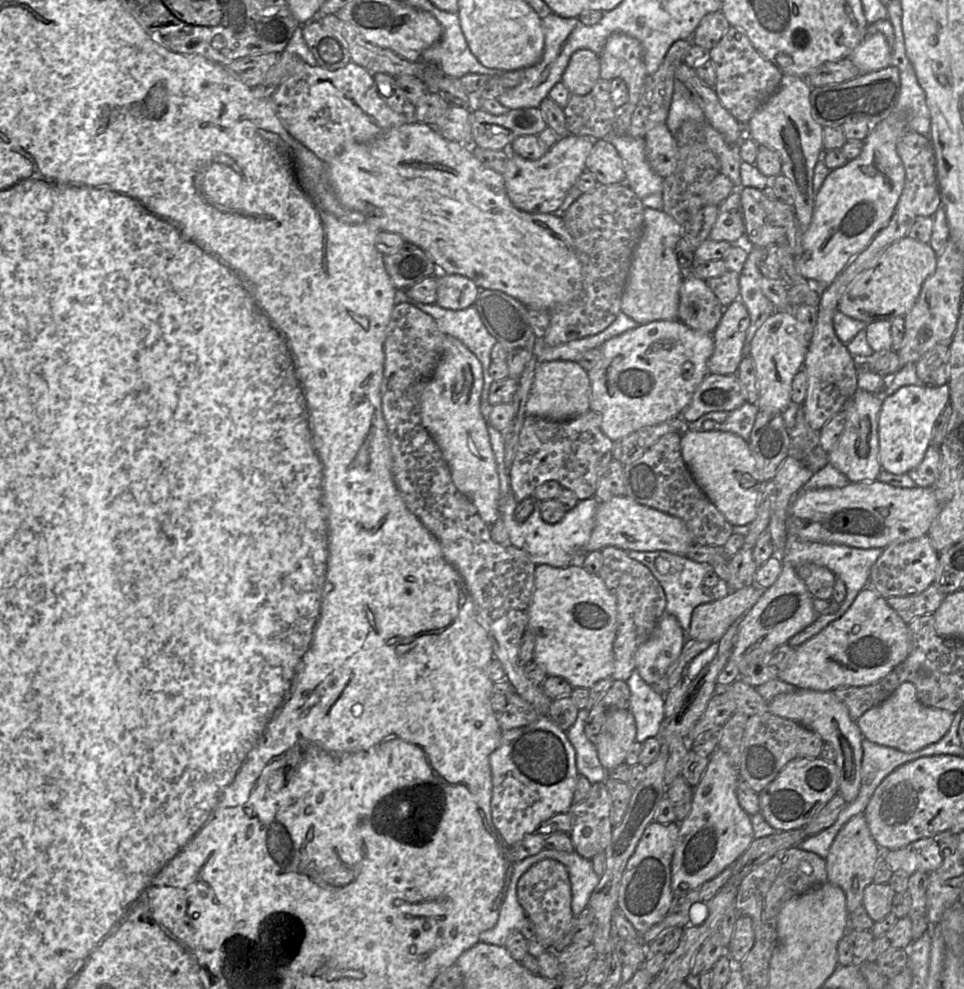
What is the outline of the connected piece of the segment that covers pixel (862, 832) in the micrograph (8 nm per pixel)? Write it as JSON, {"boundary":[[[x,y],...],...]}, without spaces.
{"boundary":[[[864,813],[853,816],[836,835],[826,859],[828,882],[839,886],[846,895],[849,914],[862,903],[865,888],[873,882],[883,850],[875,842]]]}

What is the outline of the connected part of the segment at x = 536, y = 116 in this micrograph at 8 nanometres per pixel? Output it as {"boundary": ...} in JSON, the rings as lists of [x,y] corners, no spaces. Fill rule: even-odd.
{"boundary":[[[474,105],[472,112],[472,141],[484,149],[508,149],[516,138],[538,136],[548,127],[538,107],[511,109],[505,114],[493,115]]]}

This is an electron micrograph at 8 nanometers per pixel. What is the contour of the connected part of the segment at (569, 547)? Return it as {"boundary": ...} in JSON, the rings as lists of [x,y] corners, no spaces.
{"boundary":[[[513,492],[501,496],[499,514],[503,519],[510,543],[524,550],[535,565],[548,564],[553,567],[582,566],[587,553],[583,551],[595,525],[595,514],[599,501],[595,497],[579,500],[574,508],[567,511],[563,518],[554,524],[546,523],[540,512],[540,501],[536,499],[533,512],[523,522],[515,518],[517,501]]]}

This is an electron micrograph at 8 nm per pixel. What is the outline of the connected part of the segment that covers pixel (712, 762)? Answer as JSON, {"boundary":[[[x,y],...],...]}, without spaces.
{"boundary":[[[717,748],[709,757],[709,763],[700,782],[694,787],[691,811],[680,823],[671,865],[671,889],[675,897],[684,896],[716,877],[739,859],[755,839],[752,816],[741,807],[736,794],[739,780],[737,767],[724,751]]]}

